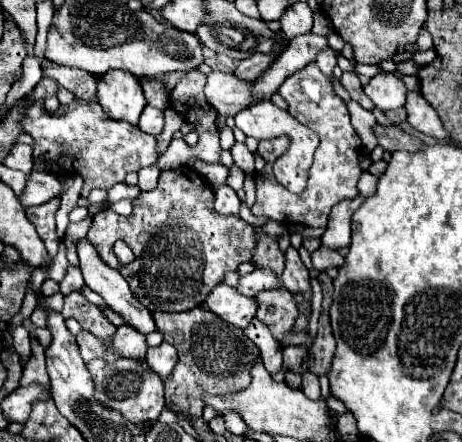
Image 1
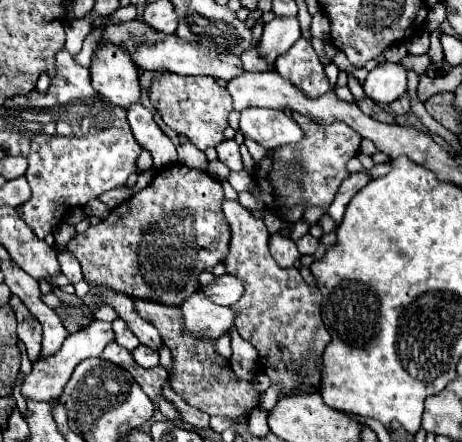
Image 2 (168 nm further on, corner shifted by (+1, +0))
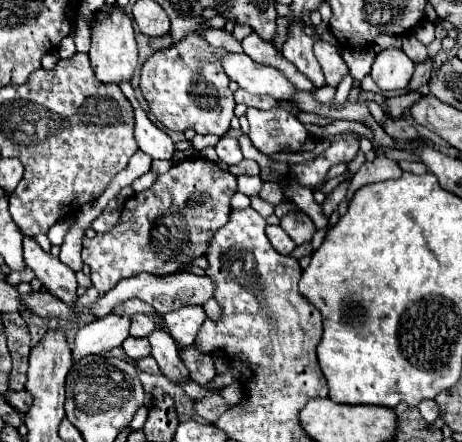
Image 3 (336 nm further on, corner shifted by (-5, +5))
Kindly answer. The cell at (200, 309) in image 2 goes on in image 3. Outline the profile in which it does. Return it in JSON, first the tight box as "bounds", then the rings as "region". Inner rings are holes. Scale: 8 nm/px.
{"bounds":[163,306,205,344],"region":[[[183,306],[163,316],[163,330],[167,330],[177,344],[193,344],[205,318],[203,306]]]}

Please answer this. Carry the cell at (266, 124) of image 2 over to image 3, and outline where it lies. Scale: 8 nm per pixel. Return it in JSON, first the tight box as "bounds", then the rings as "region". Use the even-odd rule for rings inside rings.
{"bounds":[247,106,307,154],"region":[[[275,106],[267,112],[249,108],[247,110],[249,120],[249,138],[263,154],[281,152],[283,148],[291,148],[293,152],[299,152],[303,142],[307,140],[305,126],[293,116],[291,112]]]}

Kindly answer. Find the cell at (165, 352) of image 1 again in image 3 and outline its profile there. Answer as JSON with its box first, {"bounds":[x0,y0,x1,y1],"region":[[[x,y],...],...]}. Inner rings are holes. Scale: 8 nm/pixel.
{"bounds":[123,336,151,360],"region":[[[129,336],[125,342],[123,342],[123,350],[127,352],[127,356],[131,360],[141,360],[141,358],[147,358],[151,354],[151,346],[149,346],[149,340],[147,338],[133,338]]]}

